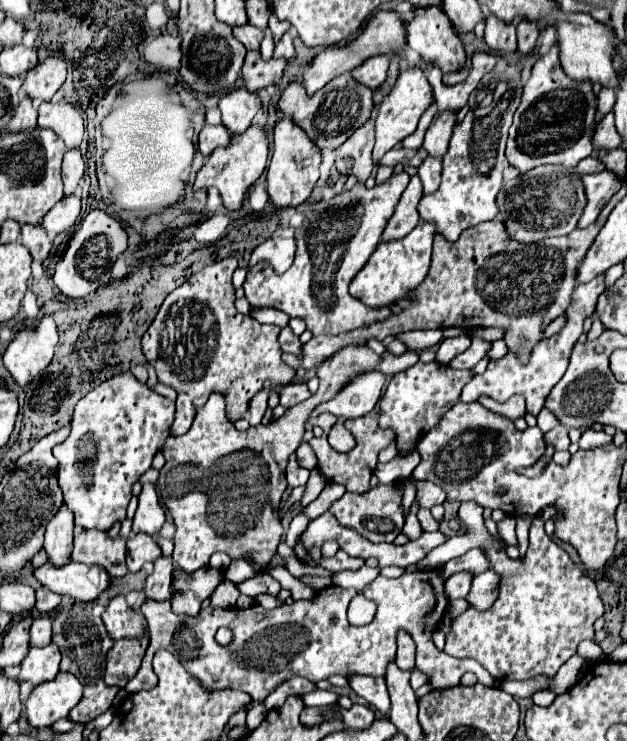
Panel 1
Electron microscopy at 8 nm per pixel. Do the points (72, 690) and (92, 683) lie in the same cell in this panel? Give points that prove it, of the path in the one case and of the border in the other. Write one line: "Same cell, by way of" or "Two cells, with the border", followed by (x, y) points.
Two cells, with the border (60, 671), (74, 674), (83, 685), (83, 697), (79, 704), (71, 710), (69, 717)

